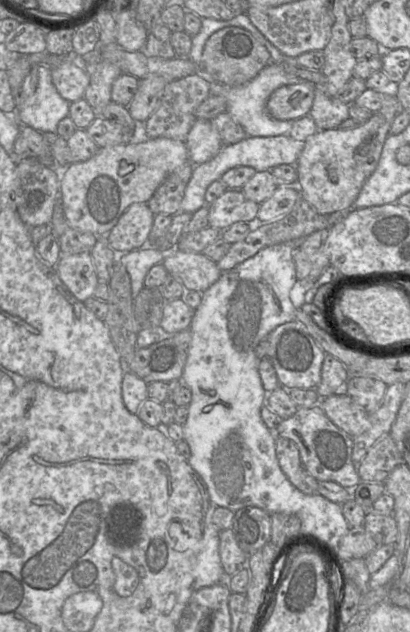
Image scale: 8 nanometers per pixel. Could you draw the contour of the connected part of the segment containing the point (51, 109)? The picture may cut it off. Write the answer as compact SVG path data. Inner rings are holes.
M39 65L35 93L20 105L16 120L40 132L56 132L58 123L69 115L70 102L58 93L52 82L51 67Z

